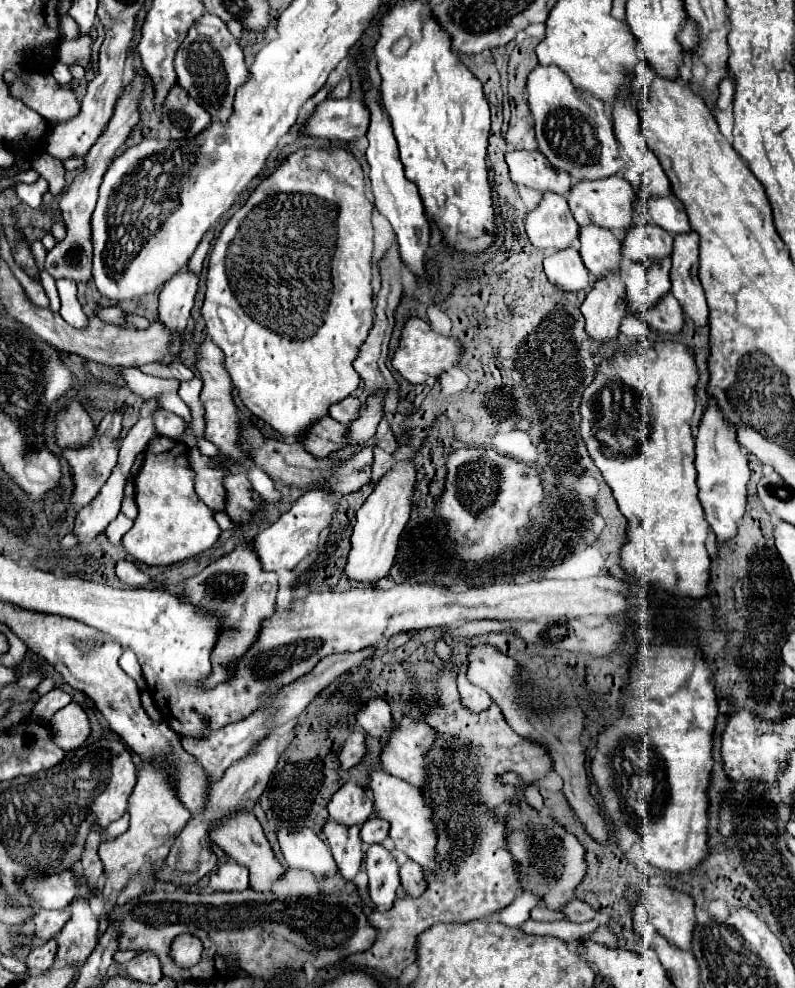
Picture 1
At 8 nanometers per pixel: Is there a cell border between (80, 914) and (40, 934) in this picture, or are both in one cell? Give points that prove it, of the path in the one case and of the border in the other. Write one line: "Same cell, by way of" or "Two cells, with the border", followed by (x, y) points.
Two cells, with the border (56, 937), (57, 934), (63, 929), (63, 926), (67, 923), (67, 920), (69, 920), (70, 918), (70, 912), (67, 908)

